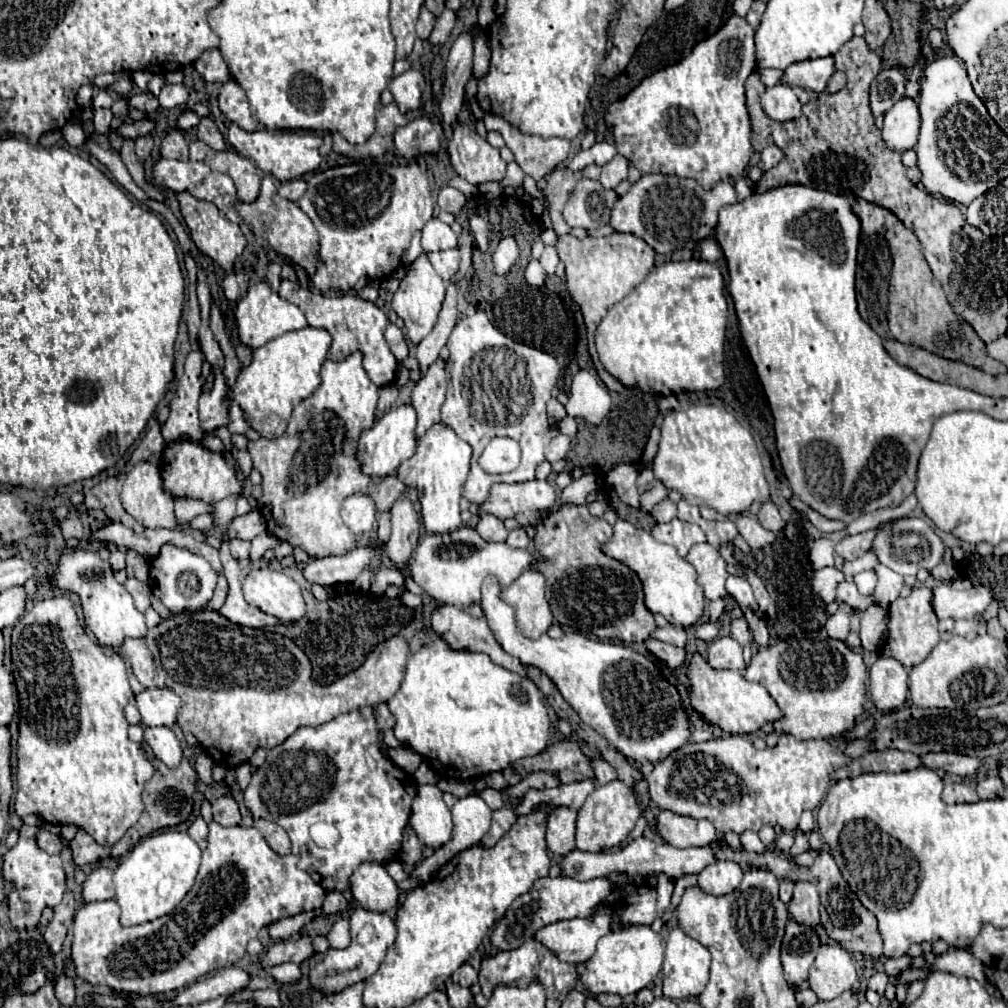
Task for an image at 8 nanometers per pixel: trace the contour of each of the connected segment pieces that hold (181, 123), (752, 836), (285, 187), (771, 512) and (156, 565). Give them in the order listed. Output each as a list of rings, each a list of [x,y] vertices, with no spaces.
[[[185,110],[185,112],[177,118],[177,128],[179,128],[179,130],[189,130],[189,128],[195,128],[197,122],[199,122],[199,116],[193,114],[193,112],[189,112],[189,110]]]
[[[745,830],[745,832],[741,834],[741,844],[743,844],[743,848],[745,848],[747,852],[755,852],[755,854],[761,854],[761,852],[767,850],[765,844],[759,840],[757,832],[751,832],[751,830]]]
[[[299,178],[299,180],[289,180],[285,184],[279,186],[279,194],[291,202],[297,202],[303,194],[305,194],[305,182]]]
[[[769,500],[769,502],[763,502],[761,504],[761,510],[759,510],[759,524],[771,532],[779,532],[781,528],[785,528],[785,520],[781,518],[777,506]]]
[[[163,544],[159,554],[149,562],[149,580],[153,594],[173,612],[179,614],[185,608],[203,608],[215,590],[217,574],[203,556],[195,556],[187,548],[177,548],[173,544]]]

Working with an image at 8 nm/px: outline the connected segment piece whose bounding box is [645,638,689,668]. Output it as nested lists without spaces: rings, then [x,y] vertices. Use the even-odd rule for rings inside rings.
[[[649,638],[649,640],[645,642],[645,646],[647,646],[647,650],[653,652],[659,660],[663,660],[669,668],[681,666],[681,664],[685,662],[687,654],[689,654],[685,648],[677,648],[677,646],[673,646],[673,644],[665,644],[665,642],[659,642],[659,640],[653,640],[653,638]]]

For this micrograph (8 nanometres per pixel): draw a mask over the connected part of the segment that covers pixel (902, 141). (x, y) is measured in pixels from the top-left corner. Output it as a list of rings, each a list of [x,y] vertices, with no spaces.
[[[905,96],[889,112],[885,112],[883,140],[889,148],[905,152],[917,144],[919,126],[919,108],[911,98]]]

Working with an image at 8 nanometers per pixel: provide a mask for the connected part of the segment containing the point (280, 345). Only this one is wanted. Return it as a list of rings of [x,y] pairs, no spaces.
[[[303,328],[295,332],[285,332],[283,336],[257,348],[253,360],[247,368],[239,372],[237,384],[233,388],[237,404],[245,412],[245,420],[263,436],[279,438],[289,422],[293,408],[309,398],[321,384],[321,364],[331,346],[331,334],[323,328]]]

